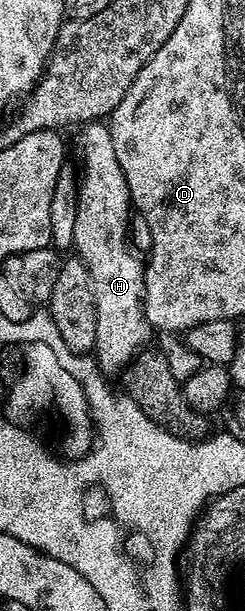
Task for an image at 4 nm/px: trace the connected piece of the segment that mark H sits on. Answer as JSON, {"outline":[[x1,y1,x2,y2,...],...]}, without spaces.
{"outline":[[104,121,83,124,80,135,80,151,84,154,84,171,79,172,78,218,74,225,74,247,78,258,90,269,90,281,94,285,94,305,98,317,94,358,105,376,119,376,132,362,137,351,145,346,150,334,148,319,144,316,144,269,145,264,128,248,128,218,134,215,134,204,122,165,118,165,118,153,114,153,114,137,111,126]]}

